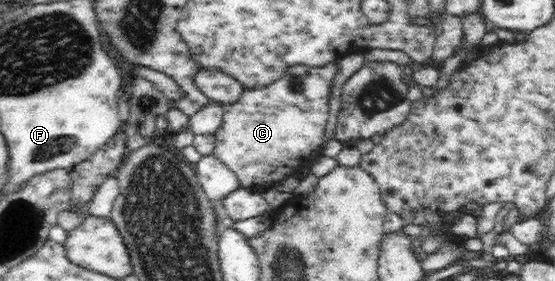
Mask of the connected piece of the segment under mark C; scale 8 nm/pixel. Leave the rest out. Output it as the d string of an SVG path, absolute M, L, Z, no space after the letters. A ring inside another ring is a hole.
M330 62L322 67L308 67L295 65L288 67L280 79L265 84L264 87L249 88L242 92L236 103L228 106L223 115L222 123L215 131L215 148L213 155L221 159L237 176L242 188L254 188L254 185L272 183L277 185L282 177L270 177L272 169L268 167L298 167L302 165L312 153L321 149L324 141L324 131L328 123L328 93L333 85L335 75L339 73L336 62Z

